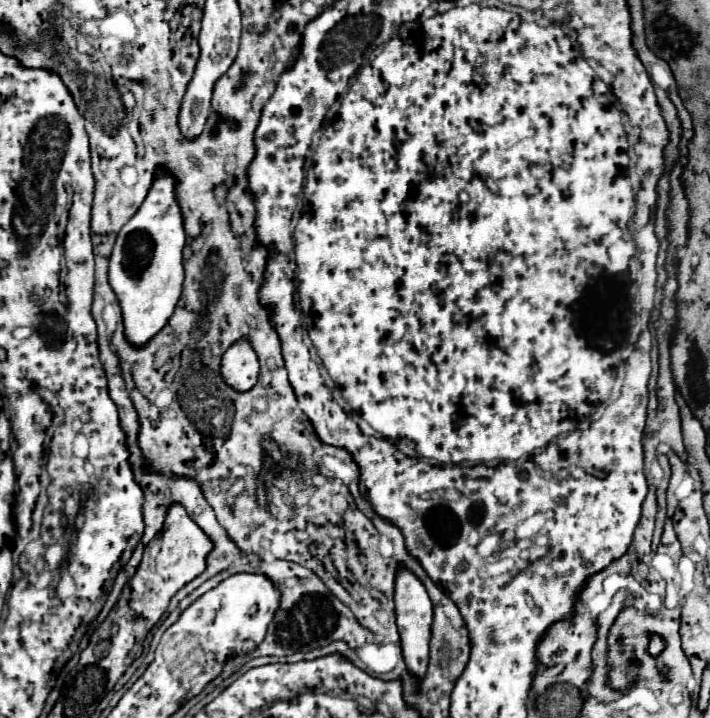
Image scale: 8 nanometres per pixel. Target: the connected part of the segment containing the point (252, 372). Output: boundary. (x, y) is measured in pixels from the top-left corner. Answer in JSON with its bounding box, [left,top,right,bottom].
[221,340,259,392]

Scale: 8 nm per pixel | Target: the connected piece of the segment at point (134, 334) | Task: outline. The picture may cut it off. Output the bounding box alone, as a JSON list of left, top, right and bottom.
[109,170,185,348]

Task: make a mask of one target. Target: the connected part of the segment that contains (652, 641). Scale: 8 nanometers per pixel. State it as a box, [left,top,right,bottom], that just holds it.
[647,634,665,658]

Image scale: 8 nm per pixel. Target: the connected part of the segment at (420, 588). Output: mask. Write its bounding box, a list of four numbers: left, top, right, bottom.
[395,568,433,676]

